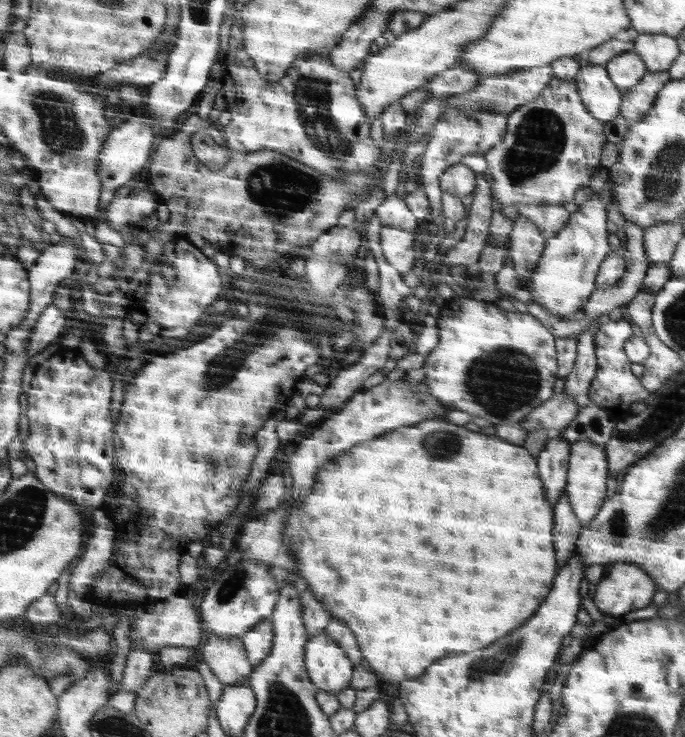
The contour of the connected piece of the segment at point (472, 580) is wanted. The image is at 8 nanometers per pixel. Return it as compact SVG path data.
M442 419L425 420L414 424L412 426L401 427L391 431L392 434L386 433L382 437L376 437L374 440L366 441L356 445L354 448L348 450L348 452L332 459L327 465L320 469L320 474L316 474L316 486L312 486L312 492L308 496L304 497L304 500L300 504L292 502L292 510L288 514L287 525L283 528L284 544L292 549L294 553L295 562L297 562L297 575L302 576L306 582L308 582L307 590L310 590L318 602L324 604L324 608L330 612L332 618L340 618L346 626L352 626L352 630L356 630L355 637L360 638L359 649L363 655L364 663L370 670L378 677L388 679L398 684L408 679L419 677L420 674L424 674L424 670L434 662L434 660L440 660L448 654L456 654L456 652L472 652L472 650L480 650L480 648L486 648L490 646L494 640L506 636L510 632L510 628L518 628L522 626L536 610L538 606L544 602L544 598L548 596L550 588L554 586L555 578L558 576L556 568L556 553L554 553L554 538L552 537L552 531L554 528L554 507L550 507L550 503L546 501L546 495L544 495L544 487L542 487L542 480L538 475L537 459L530 455L522 445L516 445L515 443L504 442L500 438L494 438L494 436L484 436L484 434L476 434L476 432L470 432L462 426L456 426L456 424L450 424L448 421Z

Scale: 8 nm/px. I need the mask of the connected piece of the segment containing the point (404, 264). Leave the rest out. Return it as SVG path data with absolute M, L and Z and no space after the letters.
M382 225L380 244L387 261L402 274L410 272L418 259L419 249L414 246L412 233L400 227Z

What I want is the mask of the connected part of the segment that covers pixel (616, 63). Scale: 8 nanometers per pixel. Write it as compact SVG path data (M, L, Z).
M633 50L616 56L605 67L612 83L620 88L624 96L638 85L648 73L647 64Z

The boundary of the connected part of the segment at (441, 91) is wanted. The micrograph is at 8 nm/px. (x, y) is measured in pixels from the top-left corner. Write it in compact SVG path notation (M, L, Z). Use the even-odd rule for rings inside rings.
M456 64L444 73L436 75L434 79L430 79L423 88L428 89L432 97L441 97L470 92L478 81L480 77L476 72L472 72L470 66Z

